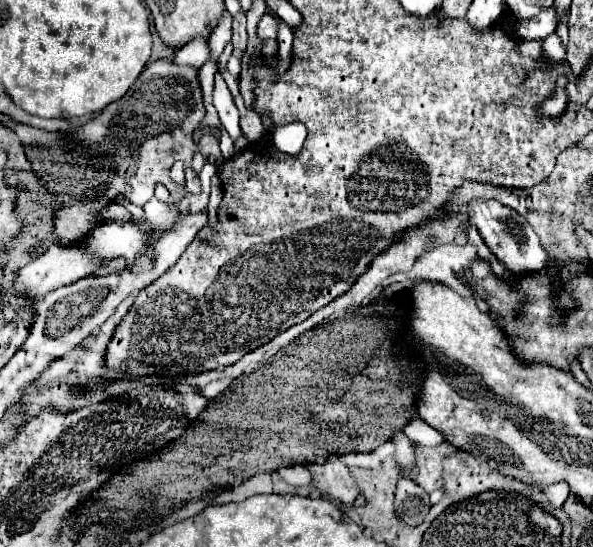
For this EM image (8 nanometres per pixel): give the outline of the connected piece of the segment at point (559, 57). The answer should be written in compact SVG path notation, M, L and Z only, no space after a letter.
M555 32L543 40L543 56L549 66L565 62L565 48L561 46L561 40Z

